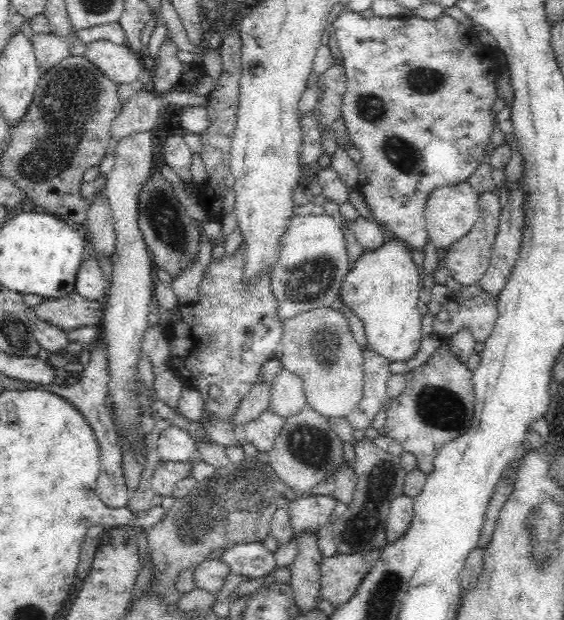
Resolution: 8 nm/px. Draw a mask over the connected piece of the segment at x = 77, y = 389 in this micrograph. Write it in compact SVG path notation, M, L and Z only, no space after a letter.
M92 342L89 344L84 356L84 369L78 375L78 382L75 384L66 384L60 387L53 384L43 385L45 389L49 389L61 397L65 397L75 404L81 413L87 418L89 424L93 428L97 441L99 442L101 459L99 476L96 480L97 497L114 510L124 510L128 504L130 494L128 492L127 482L123 474L123 456L118 440L118 433L111 419L111 409L105 405L105 398L108 395L107 383L109 380L107 368L107 351L104 342Z

